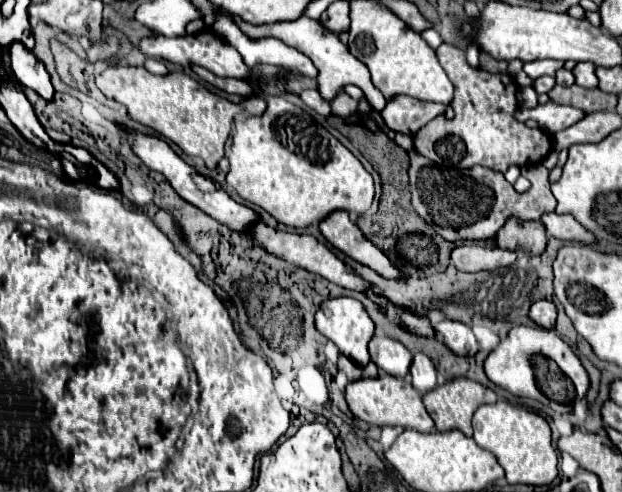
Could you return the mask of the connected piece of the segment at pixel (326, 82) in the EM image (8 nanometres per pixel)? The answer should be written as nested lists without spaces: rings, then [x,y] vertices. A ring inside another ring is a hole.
[[[301,16],[297,22],[289,22],[289,24],[269,24],[269,26],[251,26],[239,18],[233,18],[239,28],[251,36],[251,38],[263,38],[263,36],[275,36],[279,40],[283,40],[285,44],[293,46],[295,50],[307,54],[311,58],[311,62],[317,66],[319,75],[317,77],[318,91],[320,95],[326,100],[333,100],[337,96],[337,92],[347,86],[347,84],[353,84],[353,86],[359,86],[365,96],[369,98],[369,104],[379,112],[385,108],[387,100],[383,100],[383,94],[379,94],[379,90],[373,86],[371,78],[369,78],[369,72],[367,68],[363,66],[363,62],[359,62],[351,52],[349,48],[339,40],[337,34],[331,34],[331,30],[327,30],[319,20],[311,20],[307,16]]]

